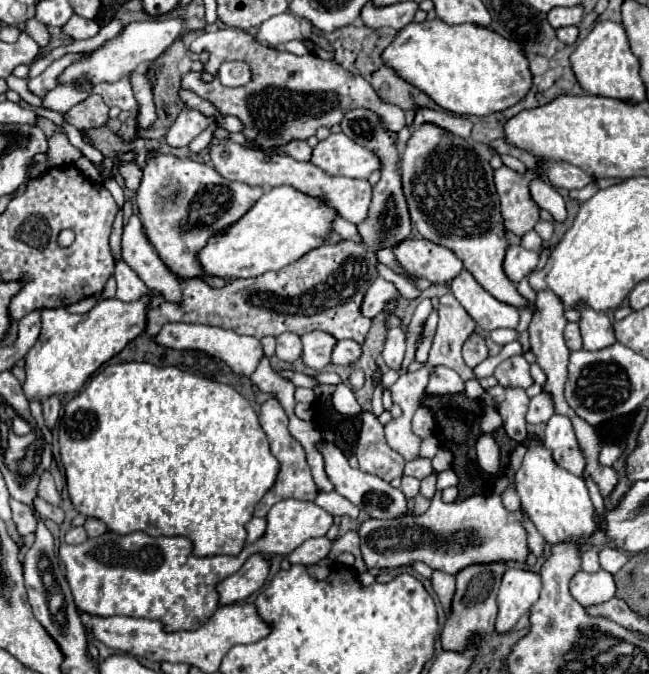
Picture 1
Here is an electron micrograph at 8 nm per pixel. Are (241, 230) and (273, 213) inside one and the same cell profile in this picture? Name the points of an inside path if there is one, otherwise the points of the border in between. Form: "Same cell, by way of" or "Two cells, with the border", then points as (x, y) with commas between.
Same cell, by way of (262, 230)

